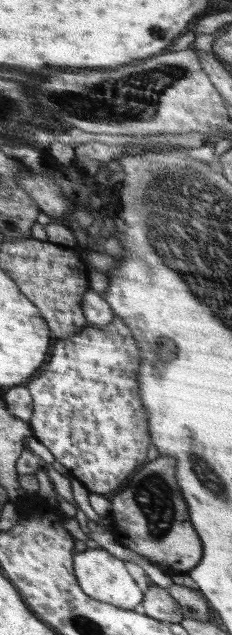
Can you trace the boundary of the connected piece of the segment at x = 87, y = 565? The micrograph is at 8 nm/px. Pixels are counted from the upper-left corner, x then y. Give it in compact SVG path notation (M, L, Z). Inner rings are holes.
M87 548L85 551L74 554L74 574L82 590L93 599L122 607L123 609L134 609L143 601L143 591L137 587L130 573L125 569L125 563L112 556L103 548Z

